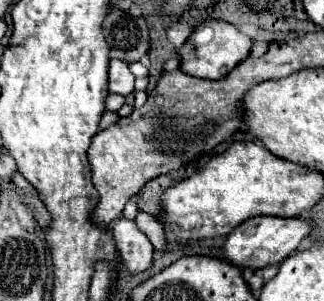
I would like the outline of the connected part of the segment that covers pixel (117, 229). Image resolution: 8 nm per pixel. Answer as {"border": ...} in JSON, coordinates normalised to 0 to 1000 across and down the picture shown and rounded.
{"border":[[[370,721],[346,748],[346,781],[358,801],[364,841],[377,847],[377,867],[401,907],[432,907],[469,880],[475,821],[407,728]]]}

